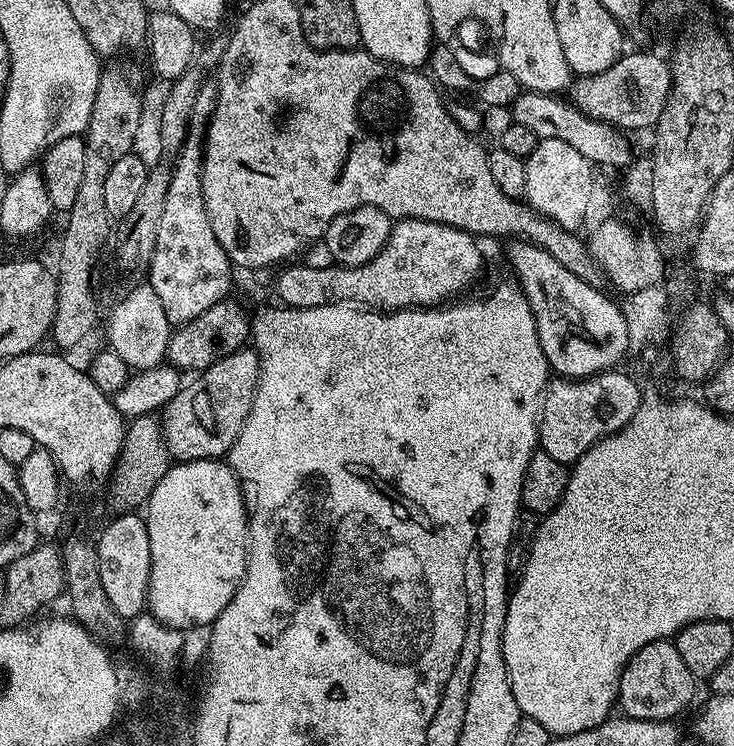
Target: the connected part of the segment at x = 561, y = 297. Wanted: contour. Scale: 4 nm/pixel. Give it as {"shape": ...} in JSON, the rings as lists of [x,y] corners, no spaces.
{"shape":[[[516,240],[508,250],[508,260],[512,264],[512,268],[516,274],[515,279],[519,284],[520,288],[524,291],[524,297],[526,302],[530,306],[530,310],[534,314],[534,322],[536,323],[536,329],[538,330],[538,342],[542,346],[542,354],[546,354],[548,359],[549,369],[557,377],[567,378],[570,380],[583,380],[586,376],[596,376],[600,372],[610,372],[617,367],[616,364],[624,355],[630,352],[630,347],[627,340],[627,330],[626,330],[626,318],[623,317],[623,310],[619,303],[612,301],[610,297],[607,296],[607,291],[590,286],[586,282],[582,282],[582,278],[578,278],[576,274],[570,272],[566,267],[562,266],[560,262],[552,254],[542,247],[538,247],[536,244],[530,244],[528,241]]]}

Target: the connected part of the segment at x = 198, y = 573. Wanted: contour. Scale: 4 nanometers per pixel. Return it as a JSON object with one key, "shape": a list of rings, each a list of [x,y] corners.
{"shape":[[[223,459],[214,460],[185,460],[173,463],[168,473],[154,486],[152,496],[146,505],[146,523],[150,534],[150,586],[148,587],[147,611],[168,627],[190,630],[190,628],[207,629],[226,610],[230,598],[238,590],[244,580],[244,571],[248,561],[248,509],[244,507],[244,494],[240,491],[240,481],[232,473],[231,464]]]}

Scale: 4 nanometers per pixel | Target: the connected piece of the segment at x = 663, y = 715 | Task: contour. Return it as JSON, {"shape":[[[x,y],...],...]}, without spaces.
{"shape":[[[671,639],[655,640],[634,658],[622,670],[620,679],[620,695],[618,708],[623,715],[639,720],[670,720],[679,717],[679,712],[692,700],[692,684],[694,677],[686,670],[686,662],[682,662],[682,654],[678,654],[675,643]]]}

